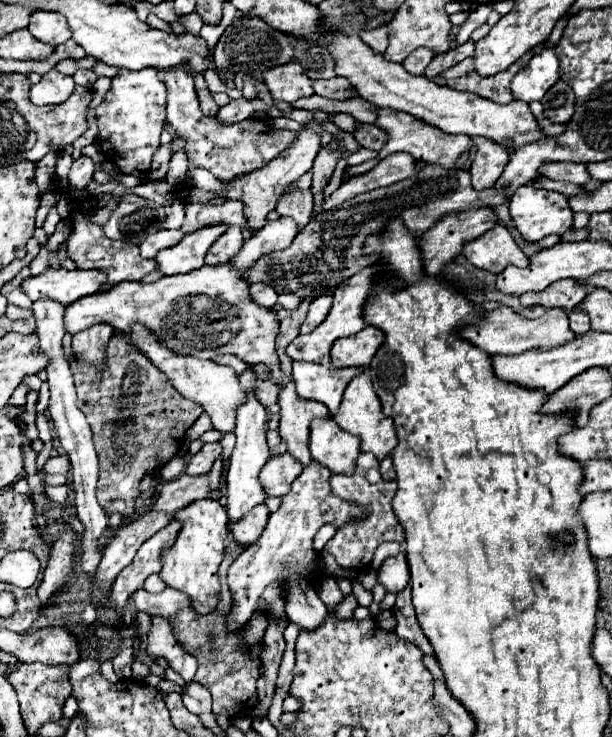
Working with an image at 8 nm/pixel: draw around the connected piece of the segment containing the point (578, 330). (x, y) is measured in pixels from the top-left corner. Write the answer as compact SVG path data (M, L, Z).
M579 308L569 312L569 324L577 336L583 336L585 332L589 332L589 316L585 312L581 312Z

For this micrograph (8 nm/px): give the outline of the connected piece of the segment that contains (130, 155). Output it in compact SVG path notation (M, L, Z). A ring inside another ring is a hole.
M155 68L145 70L119 70L111 78L111 88L105 100L97 106L97 144L103 156L113 162L121 172L143 178L151 168L151 158L159 150L161 130L165 124L165 84Z

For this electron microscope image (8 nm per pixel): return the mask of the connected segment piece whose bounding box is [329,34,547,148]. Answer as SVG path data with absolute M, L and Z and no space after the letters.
M359 34L351 36L331 36L329 50L335 60L337 76L349 78L355 86L357 94L379 108L393 108L399 112L407 112L419 120L425 120L431 126L441 128L449 134L467 134L467 136L483 136L497 144L509 144L509 148L521 148L521 144L537 142L547 138L539 132L537 118L533 116L529 104L513 100L505 106L495 104L487 98L481 98L473 92L451 90L449 86L439 86L427 76L413 76L401 64L387 62L381 54L375 54Z

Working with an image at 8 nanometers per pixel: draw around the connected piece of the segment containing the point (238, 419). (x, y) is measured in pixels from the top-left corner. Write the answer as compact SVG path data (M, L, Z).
M247 366L245 372L239 374L239 384L245 392L245 402L237 408L237 416L235 416L237 444L233 448L229 468L227 468L227 478L225 478L227 480L229 520L239 520L247 512L251 512L253 506L263 504L265 498L267 498L261 484L259 484L259 480L257 480L257 474L261 472L261 468L269 460L269 448L267 448L267 442L265 442L265 408L255 396L255 382L257 382L257 374L255 374L253 366Z

